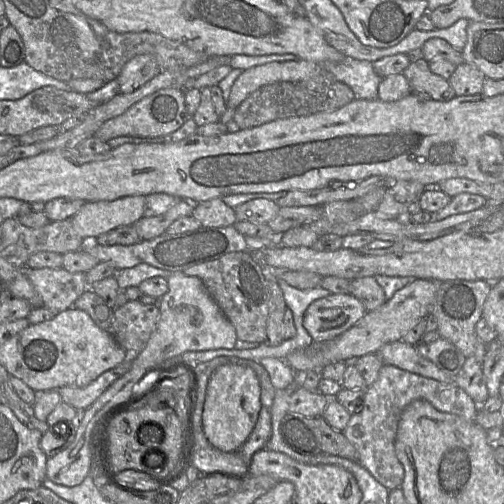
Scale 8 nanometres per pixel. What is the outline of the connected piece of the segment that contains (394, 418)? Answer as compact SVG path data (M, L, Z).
M384 364L377 379L365 389L362 406L351 415L343 434L357 451L358 462L388 490L400 488L404 479L403 465L395 454L395 438L400 415L414 400L425 400L438 411L457 415L469 422L475 422L481 408L454 381L442 383Z

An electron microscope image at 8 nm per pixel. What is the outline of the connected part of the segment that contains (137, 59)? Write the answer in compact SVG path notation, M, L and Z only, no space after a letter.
M149 54L137 55L130 59L117 77L119 93L135 91L160 72L155 58Z

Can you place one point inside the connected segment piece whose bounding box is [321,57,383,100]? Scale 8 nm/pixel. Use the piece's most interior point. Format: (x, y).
(360, 76)

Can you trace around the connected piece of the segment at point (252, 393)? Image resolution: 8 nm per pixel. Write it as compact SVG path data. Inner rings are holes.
M226 364L211 375L205 396L202 426L206 439L222 452L234 452L249 438L262 407L260 384L255 372L247 366Z

